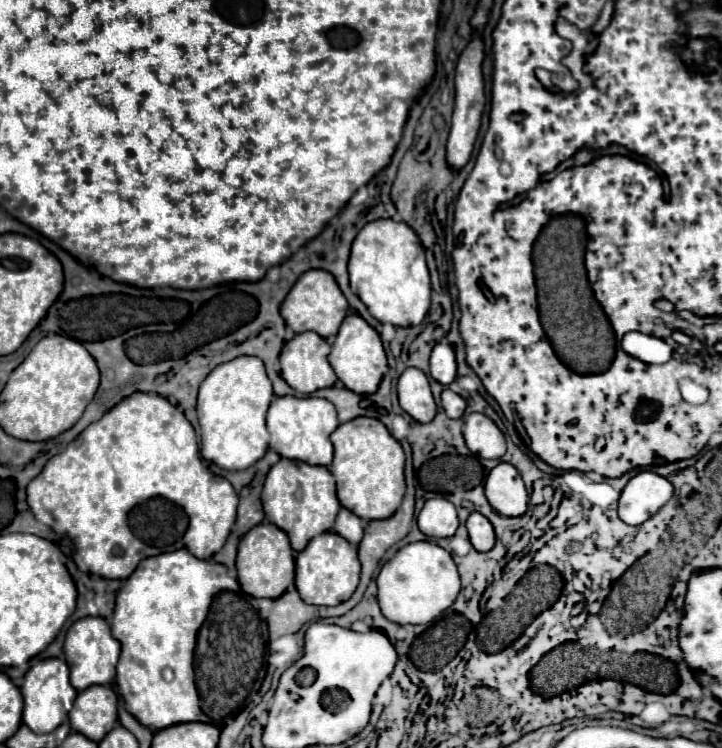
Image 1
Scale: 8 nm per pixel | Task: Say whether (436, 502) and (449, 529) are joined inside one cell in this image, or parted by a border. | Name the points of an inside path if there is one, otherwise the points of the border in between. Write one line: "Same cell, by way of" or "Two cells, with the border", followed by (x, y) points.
Same cell, by way of (436, 519)

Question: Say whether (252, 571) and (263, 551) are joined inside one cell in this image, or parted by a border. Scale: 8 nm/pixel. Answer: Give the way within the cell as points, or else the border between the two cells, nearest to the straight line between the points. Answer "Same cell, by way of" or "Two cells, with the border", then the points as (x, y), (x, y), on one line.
Same cell, by way of (254, 560)

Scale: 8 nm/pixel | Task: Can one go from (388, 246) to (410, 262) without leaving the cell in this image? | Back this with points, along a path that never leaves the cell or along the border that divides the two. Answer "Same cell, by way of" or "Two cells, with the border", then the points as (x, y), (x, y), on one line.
Same cell, by way of (391, 262)

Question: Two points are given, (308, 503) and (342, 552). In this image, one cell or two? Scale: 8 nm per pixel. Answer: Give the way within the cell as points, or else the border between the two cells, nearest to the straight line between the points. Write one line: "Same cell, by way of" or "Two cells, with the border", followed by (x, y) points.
Two cells, with the border (295, 553), (304, 551), (313, 537), (332, 531)

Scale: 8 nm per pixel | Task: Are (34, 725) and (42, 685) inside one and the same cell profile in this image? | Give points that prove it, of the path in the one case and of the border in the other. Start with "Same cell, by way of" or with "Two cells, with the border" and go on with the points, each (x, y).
Same cell, by way of (46, 706)

